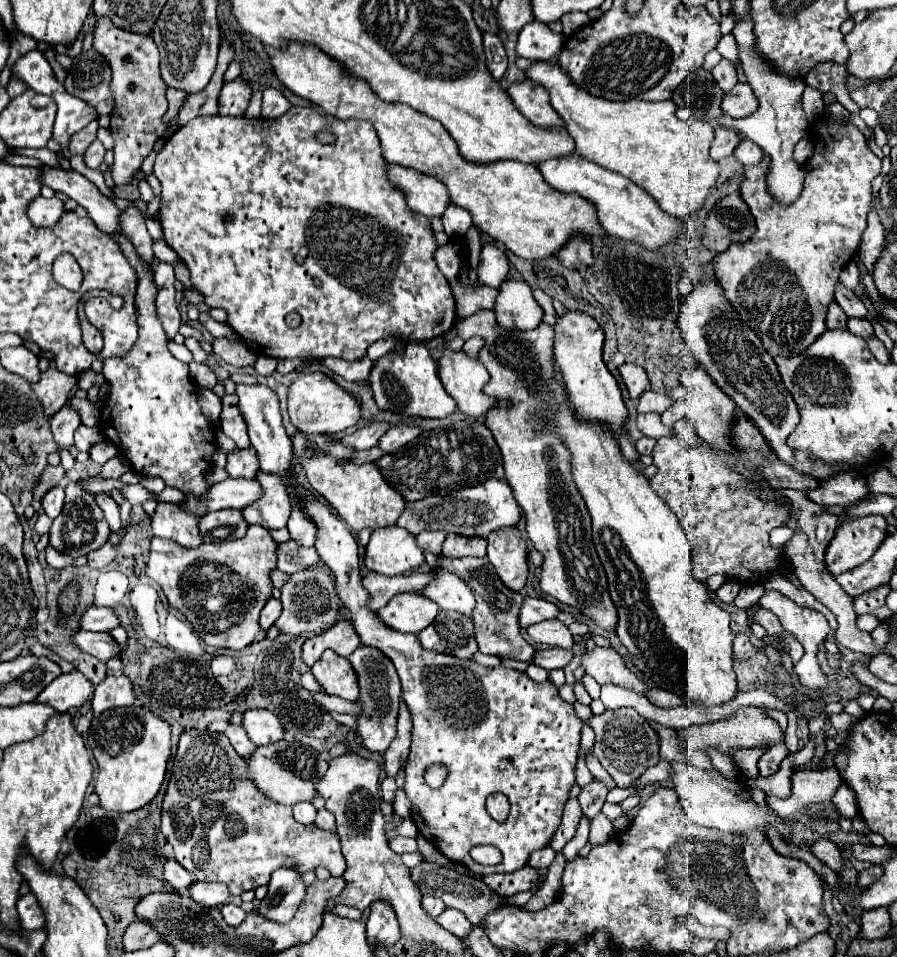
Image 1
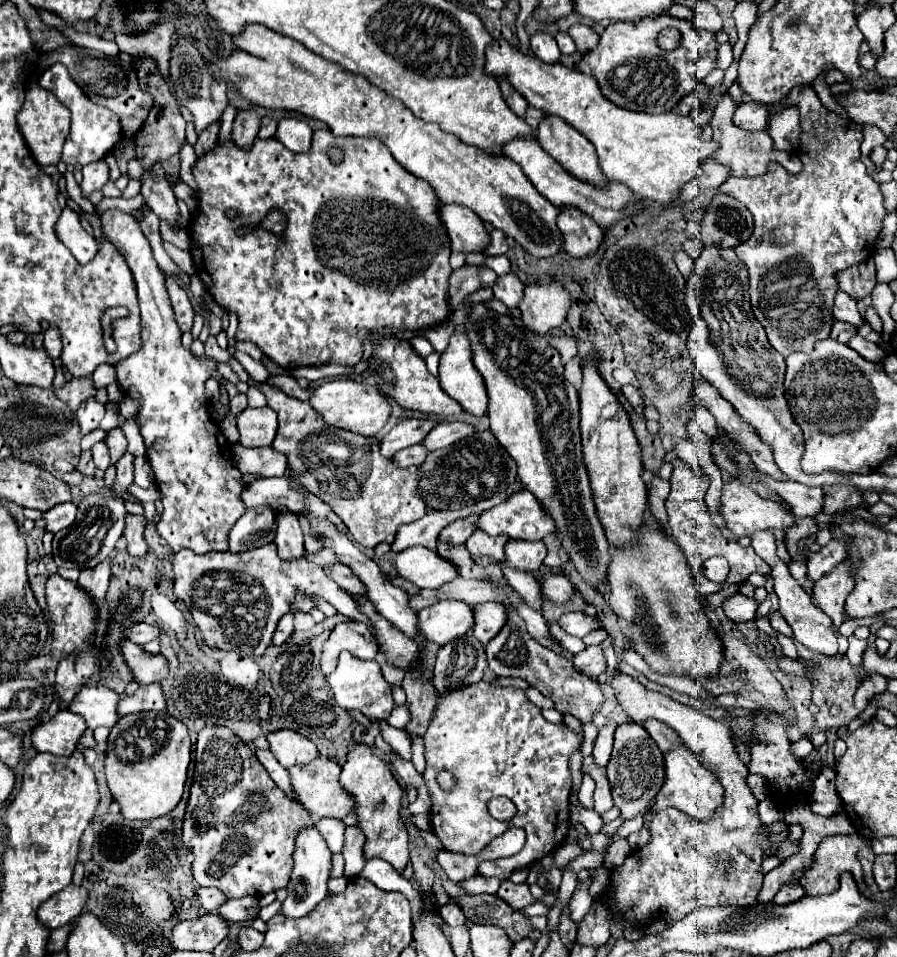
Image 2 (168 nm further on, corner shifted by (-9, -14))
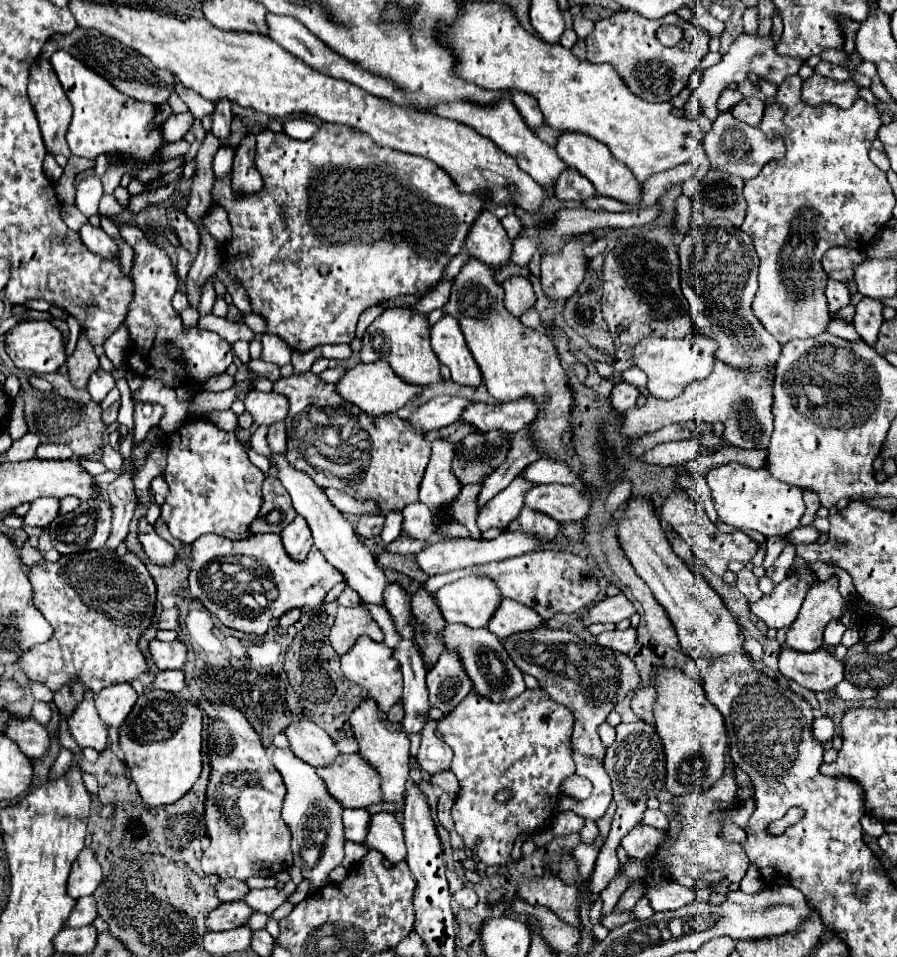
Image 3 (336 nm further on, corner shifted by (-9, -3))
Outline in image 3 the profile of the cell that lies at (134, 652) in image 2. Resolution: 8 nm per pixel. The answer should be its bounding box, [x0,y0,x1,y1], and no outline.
[150,641,186,671]

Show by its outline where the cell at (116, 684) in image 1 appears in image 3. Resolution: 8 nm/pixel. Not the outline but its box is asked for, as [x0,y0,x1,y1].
[154,671,186,693]

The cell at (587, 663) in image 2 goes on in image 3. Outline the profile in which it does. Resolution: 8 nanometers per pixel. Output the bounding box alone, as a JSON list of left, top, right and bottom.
[598,627,636,653]

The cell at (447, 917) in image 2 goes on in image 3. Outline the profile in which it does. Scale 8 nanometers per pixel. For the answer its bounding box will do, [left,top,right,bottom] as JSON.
[454,887,478,909]

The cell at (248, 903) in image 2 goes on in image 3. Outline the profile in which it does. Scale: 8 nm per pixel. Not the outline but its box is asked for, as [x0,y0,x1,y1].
[244,881,296,913]

